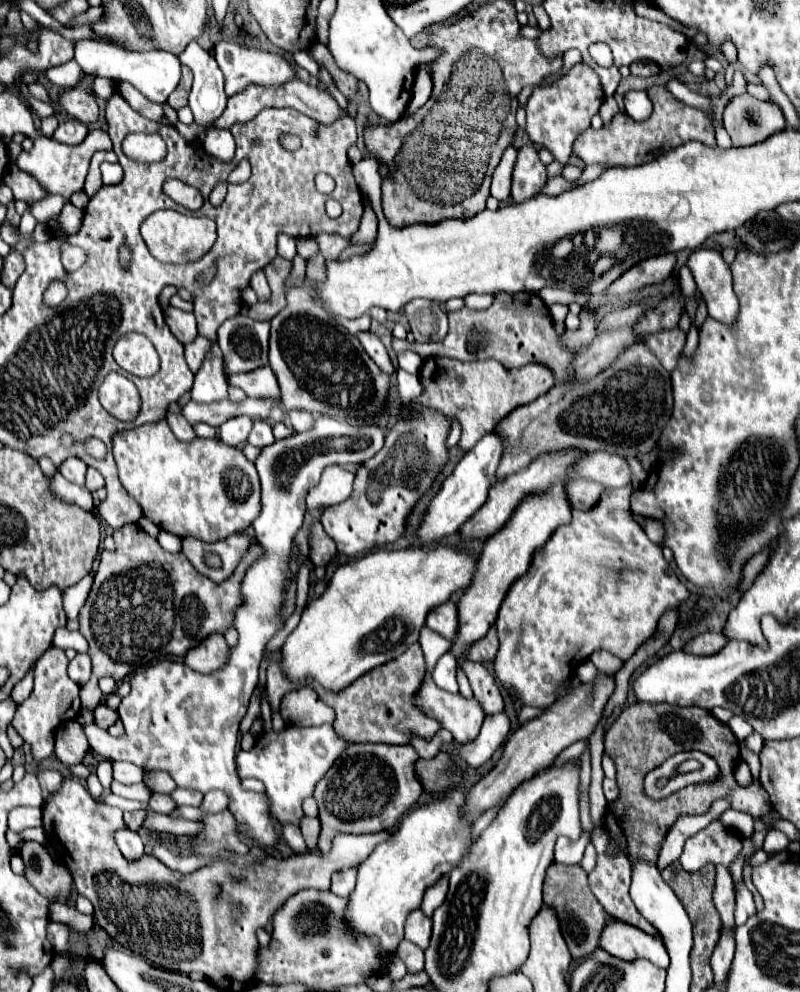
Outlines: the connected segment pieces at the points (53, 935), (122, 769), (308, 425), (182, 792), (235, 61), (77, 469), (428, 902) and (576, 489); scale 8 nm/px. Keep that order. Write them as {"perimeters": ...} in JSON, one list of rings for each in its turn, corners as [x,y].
{"perimeters":[[[[49,924],[47,936],[49,936],[49,940],[57,952],[65,952],[69,946],[69,930],[65,924],[57,924],[57,926],[61,926],[61,928],[55,928]]],[[[113,761],[113,778],[125,785],[141,782],[144,770],[137,765],[124,761]]],[[[291,410],[291,412],[287,412],[287,416],[291,420],[291,426],[297,432],[305,432],[305,430],[313,428],[313,416],[307,410]]],[[[177,788],[171,796],[173,796],[173,798],[177,800],[177,804],[181,804],[181,806],[187,806],[187,804],[199,804],[199,802],[201,802],[201,798],[203,798],[203,794],[201,794],[201,792],[185,790],[185,788]]],[[[217,42],[215,54],[217,54],[217,64],[225,76],[225,94],[227,96],[237,94],[239,90],[247,88],[249,84],[283,86],[283,82],[291,82],[291,78],[297,78],[295,64],[291,60],[285,60],[279,54],[271,54],[271,52],[263,52],[263,50],[247,50],[233,42]]],[[[67,458],[59,470],[69,482],[85,486],[85,476],[87,476],[87,464],[81,458]]],[[[443,876],[443,878],[439,878],[439,882],[435,882],[435,886],[429,886],[429,888],[427,888],[427,894],[425,894],[423,904],[421,904],[421,910],[423,910],[427,916],[431,916],[433,910],[445,902],[447,884],[449,884],[449,878]]],[[[573,478],[567,482],[567,502],[577,510],[589,510],[601,496],[603,486],[597,482],[587,482],[583,478]]]]}

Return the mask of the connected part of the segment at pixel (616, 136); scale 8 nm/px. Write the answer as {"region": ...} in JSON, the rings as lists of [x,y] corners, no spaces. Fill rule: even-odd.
{"region":[[[653,86],[647,92],[653,102],[653,114],[645,122],[633,122],[625,112],[619,112],[609,126],[603,126],[601,130],[587,128],[585,134],[579,134],[573,152],[585,164],[601,162],[605,166],[639,166],[655,160],[657,154],[665,154],[691,140],[715,146],[715,130],[705,112],[675,100],[665,86]]]}

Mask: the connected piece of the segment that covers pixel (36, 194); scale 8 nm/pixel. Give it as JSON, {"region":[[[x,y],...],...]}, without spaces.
{"region":[[[15,164],[7,166],[3,182],[13,190],[15,200],[27,200],[29,204],[33,204],[33,202],[45,198],[45,192],[41,190],[39,182],[35,178],[31,178],[29,174],[21,172]]]}

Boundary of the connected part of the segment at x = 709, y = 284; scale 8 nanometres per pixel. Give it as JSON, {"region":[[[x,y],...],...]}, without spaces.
{"region":[[[699,248],[689,256],[687,266],[691,268],[699,292],[707,302],[709,316],[731,324],[737,316],[739,304],[733,294],[731,266],[723,260],[721,252],[713,248]]]}

